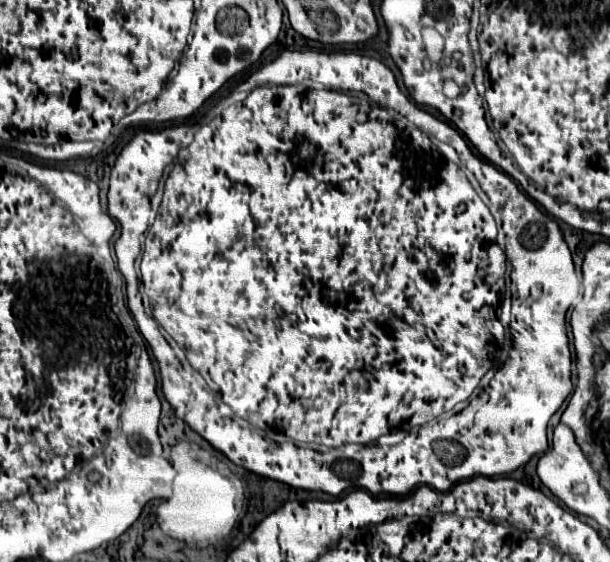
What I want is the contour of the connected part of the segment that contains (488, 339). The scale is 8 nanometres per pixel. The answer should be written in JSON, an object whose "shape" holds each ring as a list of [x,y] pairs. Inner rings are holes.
{"shape":[[[287,49],[274,61],[251,74],[244,83],[240,83],[235,87],[235,90],[237,89],[248,91],[248,97],[246,97],[242,103],[238,103],[238,105],[230,105],[226,111],[222,111],[220,117],[216,117],[216,119],[212,119],[208,125],[200,127],[200,129],[196,131],[196,135],[194,135],[194,141],[192,141],[188,147],[184,147],[180,155],[178,155],[180,147],[178,147],[178,143],[172,141],[172,137],[170,137],[170,129],[164,129],[164,131],[140,131],[140,133],[138,133],[138,135],[136,135],[136,137],[134,137],[134,139],[122,149],[122,153],[118,155],[118,159],[116,159],[114,167],[112,167],[112,175],[110,175],[108,213],[110,213],[112,219],[116,219],[116,221],[120,223],[120,229],[122,229],[122,231],[120,231],[120,239],[116,241],[114,249],[116,249],[116,257],[118,257],[118,269],[120,269],[120,273],[122,273],[124,279],[126,279],[128,307],[130,307],[130,311],[132,311],[136,323],[138,323],[140,333],[142,333],[142,335],[148,339],[148,343],[152,345],[152,351],[158,351],[158,353],[154,353],[154,359],[158,361],[158,365],[160,365],[160,369],[162,369],[162,389],[164,389],[164,395],[166,395],[168,403],[174,407],[176,415],[178,415],[184,423],[188,423],[196,433],[200,433],[208,443],[212,443],[212,447],[216,447],[218,451],[222,451],[232,463],[236,463],[236,465],[240,465],[240,467],[244,467],[244,469],[248,469],[248,471],[252,471],[252,473],[264,475],[264,477],[268,477],[268,479],[282,481],[282,483],[292,485],[292,487],[300,487],[300,489],[308,489],[308,491],[324,491],[324,493],[330,493],[330,495],[340,495],[340,493],[346,491],[346,489],[366,489],[366,491],[370,491],[370,493],[374,493],[374,495],[376,495],[376,493],[404,495],[404,493],[408,493],[408,491],[412,491],[412,489],[416,489],[416,487],[420,487],[420,485],[428,485],[428,487],[432,487],[432,489],[436,489],[436,491],[448,491],[454,483],[464,481],[464,479],[472,479],[472,477],[478,477],[478,475],[484,475],[484,477],[506,475],[506,473],[510,473],[510,471],[522,467],[524,463],[528,463],[532,455],[536,455],[536,453],[544,453],[546,447],[548,447],[548,441],[546,441],[548,419],[560,409],[560,405],[564,403],[564,399],[566,399],[566,397],[570,395],[570,391],[574,389],[574,381],[572,381],[572,357],[570,357],[568,335],[566,335],[566,311],[570,309],[570,305],[574,303],[574,299],[578,297],[578,291],[580,291],[580,281],[578,281],[576,271],[574,271],[572,253],[570,253],[570,249],[568,249],[568,245],[566,245],[566,241],[564,241],[564,237],[562,237],[562,231],[560,231],[558,223],[556,223],[552,217],[548,217],[546,213],[542,213],[542,211],[538,209],[538,205],[536,205],[532,199],[528,199],[528,197],[516,187],[516,183],[514,183],[506,173],[502,173],[500,169],[496,169],[496,167],[490,165],[488,161],[476,157],[476,155],[468,149],[466,141],[460,137],[460,133],[458,133],[456,129],[452,129],[448,123],[436,119],[434,115],[430,115],[430,113],[426,113],[424,109],[420,109],[414,101],[410,101],[410,99],[400,91],[394,73],[392,73],[384,63],[380,63],[380,61],[376,61],[376,59],[372,59],[372,57],[366,57],[355,52],[345,51],[332,51],[327,53],[310,49]],[[432,137],[440,139],[442,143],[452,145],[452,147],[456,149],[458,157],[460,157],[460,163],[462,163],[462,165],[464,165],[464,167],[466,167],[466,169],[468,169],[468,171],[474,176],[466,177],[466,173],[462,171],[462,165],[458,165],[458,163],[446,159],[446,157],[438,151],[438,147],[436,147],[436,143],[432,141]],[[176,155],[178,155],[178,159],[176,159],[176,163],[174,163],[174,169],[172,169],[172,173],[170,173],[170,177],[168,177],[168,174],[165,174],[162,178],[164,167],[166,167],[168,163],[172,163],[172,159],[174,159]],[[138,177],[158,177],[158,181],[162,179],[159,183],[158,191],[156,192],[156,189],[138,189]],[[154,195],[155,197],[162,197],[162,205],[160,205],[160,209],[158,209],[158,213],[156,213],[156,219],[154,219],[154,211],[152,211],[152,205],[150,205],[150,201],[152,201]],[[140,251],[142,251],[142,265],[140,265],[140,273],[142,273],[142,291],[144,291],[146,295],[140,291],[140,281],[138,281],[137,272],[136,269],[134,269],[134,261],[136,261],[136,257],[140,255]],[[506,257],[506,289],[509,290],[512,301],[510,336],[508,335],[505,340],[505,344],[508,347],[511,347],[510,337],[512,337],[512,349],[510,349],[508,361],[496,371],[496,375],[492,377],[490,385],[484,387],[484,389],[476,395],[476,399],[472,397],[472,401],[470,401],[468,407],[464,407],[462,411],[454,413],[454,415],[448,417],[448,419],[432,421],[434,417],[438,417],[440,413],[446,413],[446,411],[454,409],[456,403],[468,399],[468,397],[474,393],[474,389],[478,387],[478,383],[482,381],[482,377],[490,371],[490,357],[494,357],[492,351],[496,351],[496,345],[500,345],[500,343],[504,341],[504,327],[502,327],[500,319],[496,317],[496,313],[498,313],[500,299],[502,299],[502,293],[504,293],[504,269],[506,269]],[[179,345],[182,347],[186,346],[186,353],[190,353],[190,355],[192,355],[192,351],[194,351],[196,357],[194,357],[194,361],[190,361],[190,367],[188,367],[188,363],[182,363],[182,361],[178,359],[178,349],[175,349],[174,346]],[[394,429],[406,429],[406,431],[408,431],[406,437],[404,437],[404,441],[398,443],[396,447],[380,447],[380,445],[376,443],[376,439],[378,439],[380,435],[386,435],[386,433],[394,431]],[[298,443],[314,443],[314,445],[322,445],[322,449],[320,449],[320,447],[318,447],[318,449],[312,449],[312,447],[300,447]]]}

